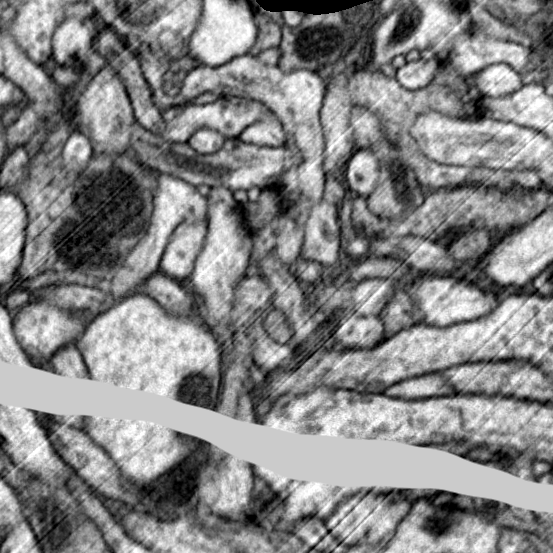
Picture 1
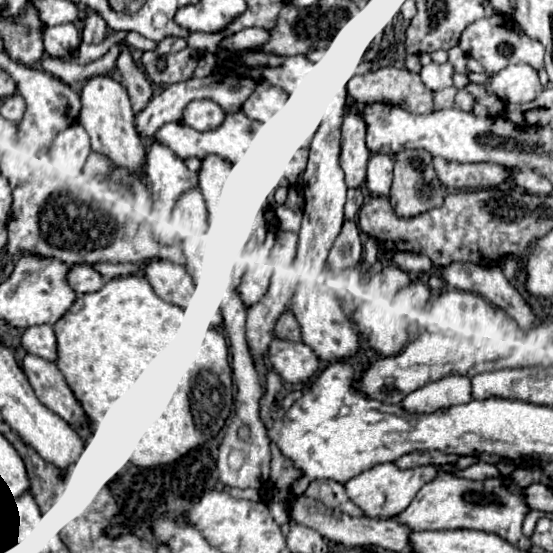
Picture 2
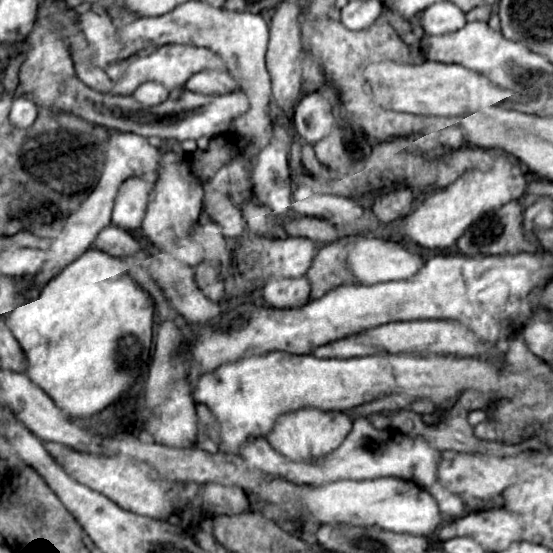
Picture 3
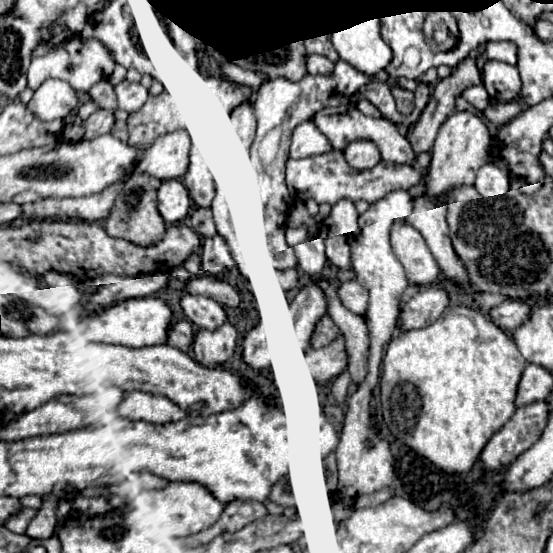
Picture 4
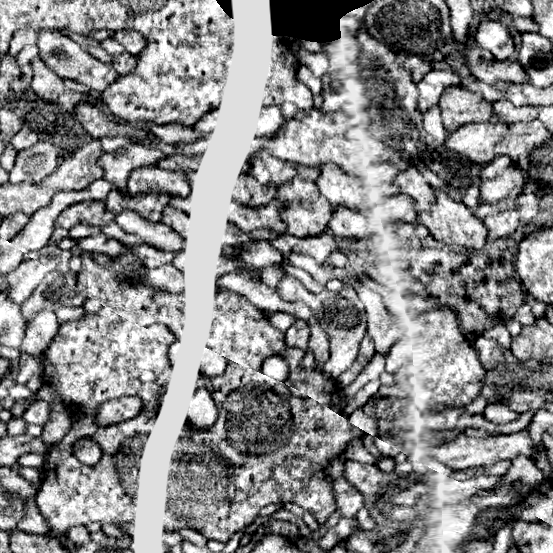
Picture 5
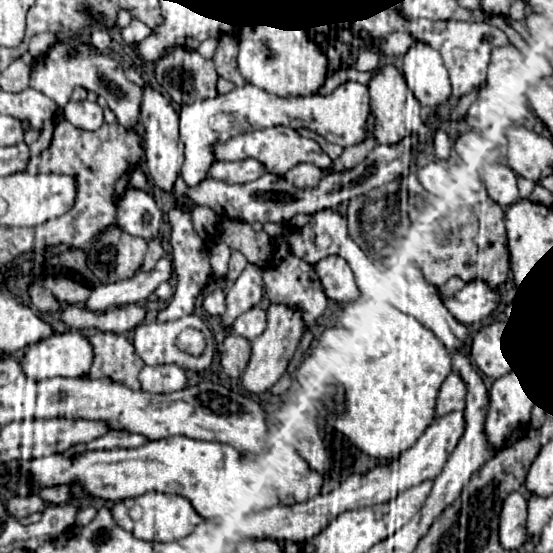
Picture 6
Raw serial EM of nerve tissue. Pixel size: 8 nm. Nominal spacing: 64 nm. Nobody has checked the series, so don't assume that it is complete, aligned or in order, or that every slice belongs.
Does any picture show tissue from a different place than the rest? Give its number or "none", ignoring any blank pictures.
5

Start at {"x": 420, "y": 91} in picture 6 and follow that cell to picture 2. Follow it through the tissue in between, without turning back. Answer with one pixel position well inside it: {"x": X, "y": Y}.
{"x": 61, "y": 42}

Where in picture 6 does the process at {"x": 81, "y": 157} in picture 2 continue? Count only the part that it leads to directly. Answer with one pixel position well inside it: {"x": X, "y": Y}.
{"x": 433, "y": 178}

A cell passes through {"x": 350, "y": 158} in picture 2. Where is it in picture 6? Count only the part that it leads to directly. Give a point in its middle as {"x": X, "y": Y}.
{"x": 165, "y": 151}

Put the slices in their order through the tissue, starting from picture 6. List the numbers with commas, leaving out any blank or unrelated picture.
6, 3, 1, 4, 2

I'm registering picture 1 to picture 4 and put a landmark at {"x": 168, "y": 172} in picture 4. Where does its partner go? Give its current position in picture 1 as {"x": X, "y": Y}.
{"x": 366, "y": 145}

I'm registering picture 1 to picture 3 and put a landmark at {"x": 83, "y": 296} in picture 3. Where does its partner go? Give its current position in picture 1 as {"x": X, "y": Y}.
{"x": 154, "y": 331}

